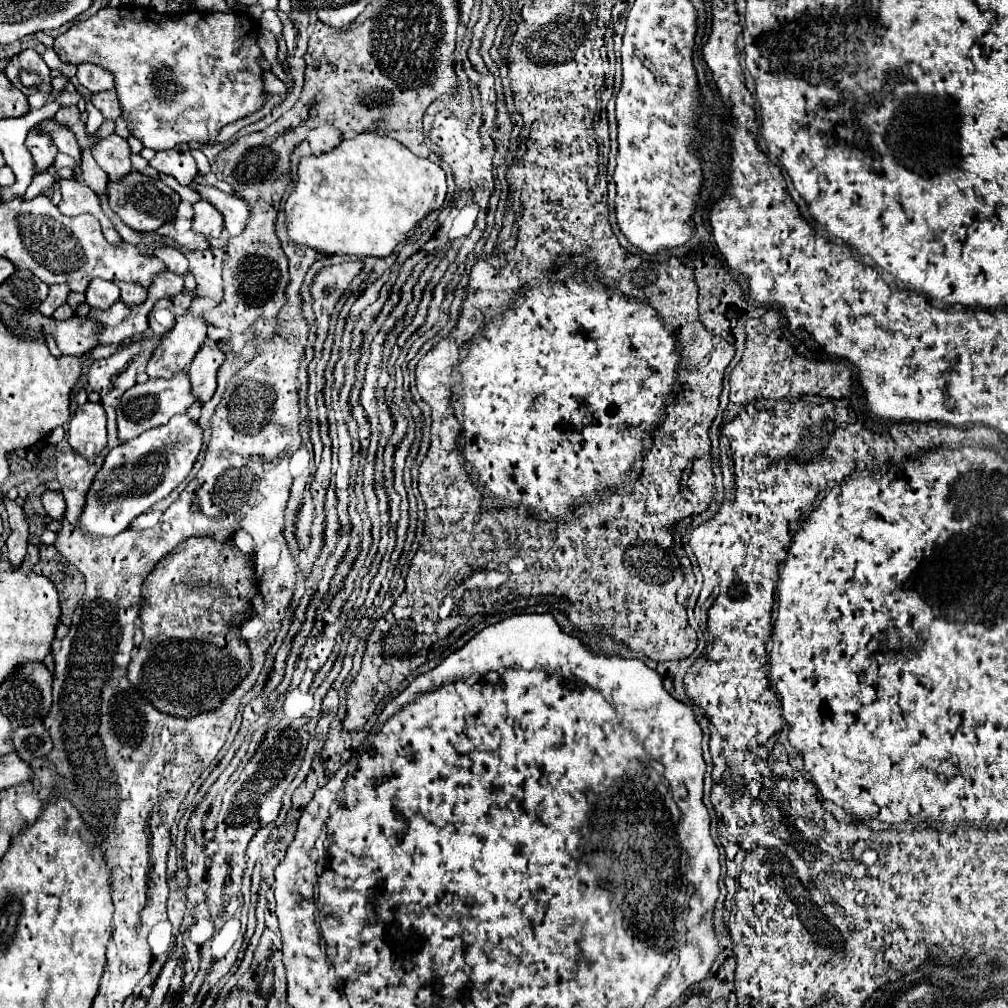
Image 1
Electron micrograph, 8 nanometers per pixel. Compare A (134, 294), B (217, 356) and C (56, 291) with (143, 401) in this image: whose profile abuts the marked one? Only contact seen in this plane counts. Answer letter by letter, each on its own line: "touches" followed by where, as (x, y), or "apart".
A: apart
B: touches (190, 385)
C: apart

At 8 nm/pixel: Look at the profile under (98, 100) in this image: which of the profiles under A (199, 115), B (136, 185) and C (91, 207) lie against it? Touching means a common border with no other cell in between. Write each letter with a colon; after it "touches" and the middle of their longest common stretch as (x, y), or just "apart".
A: touches (118, 101)
B: apart
C: apart

